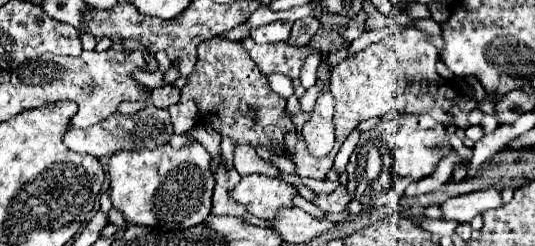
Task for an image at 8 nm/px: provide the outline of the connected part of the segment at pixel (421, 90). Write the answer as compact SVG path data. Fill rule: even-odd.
M404 29L402 33L390 35L380 43L372 43L370 47L366 47L360 53L354 53L350 57L346 57L344 61L340 61L334 69L332 69L332 79L330 79L330 91L334 95L336 107L334 107L334 131L336 131L336 143L332 147L332 151L326 157L312 157L308 155L308 151L302 147L304 143L300 143L300 149L292 149L292 137L290 133L284 135L284 147L288 151L288 157L294 161L296 165L296 175L300 177L310 177L310 179L326 179L326 173L332 169L334 163L334 155L338 153L340 145L344 143L344 139L352 133L354 127L358 127L364 119L370 117L384 117L388 113L404 113L404 115L432 115L436 121L440 123L454 123L458 127L466 125L470 107L474 107L474 101L466 101L462 97L458 97L456 89L452 85L448 85L438 73L436 73L436 61L438 61L438 49L430 43L426 43L426 33L418 31L418 29Z

